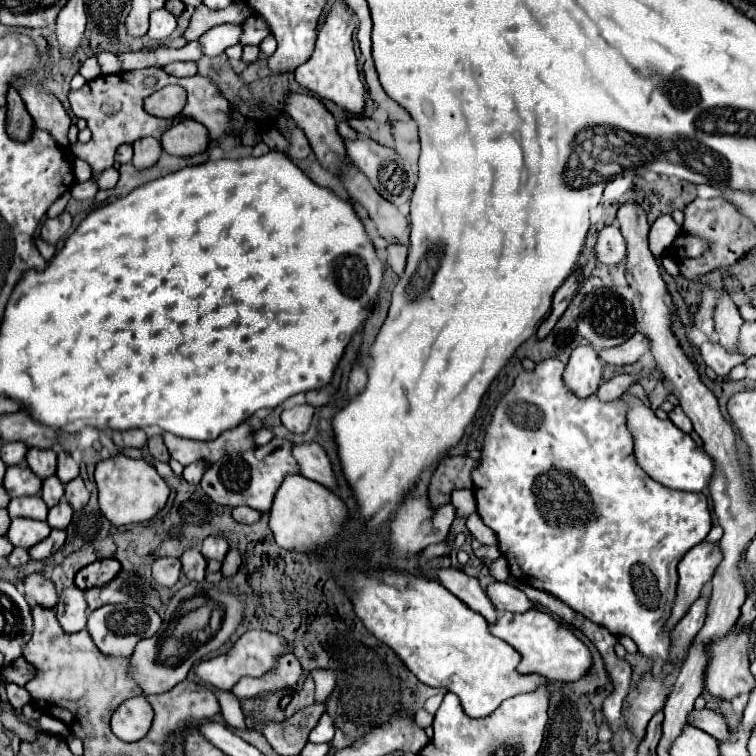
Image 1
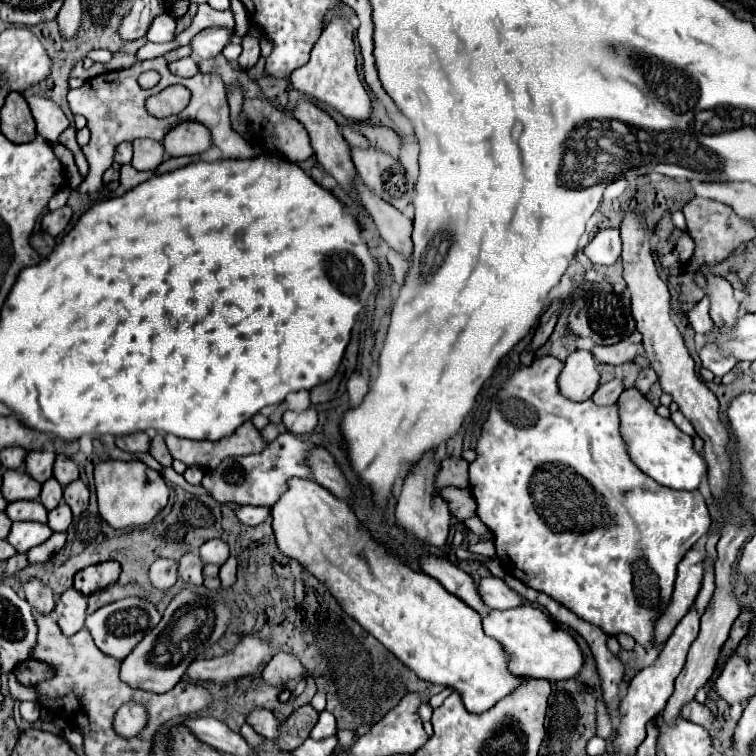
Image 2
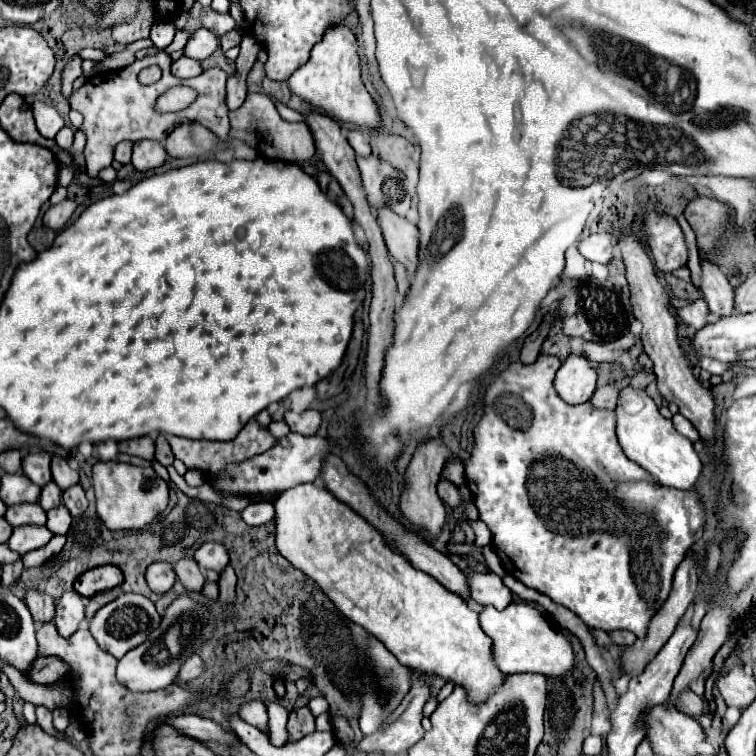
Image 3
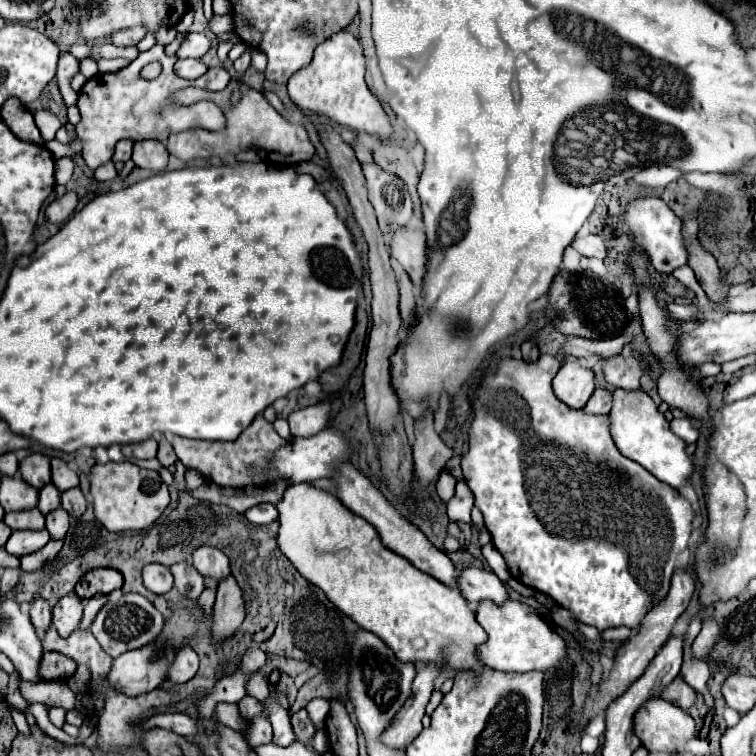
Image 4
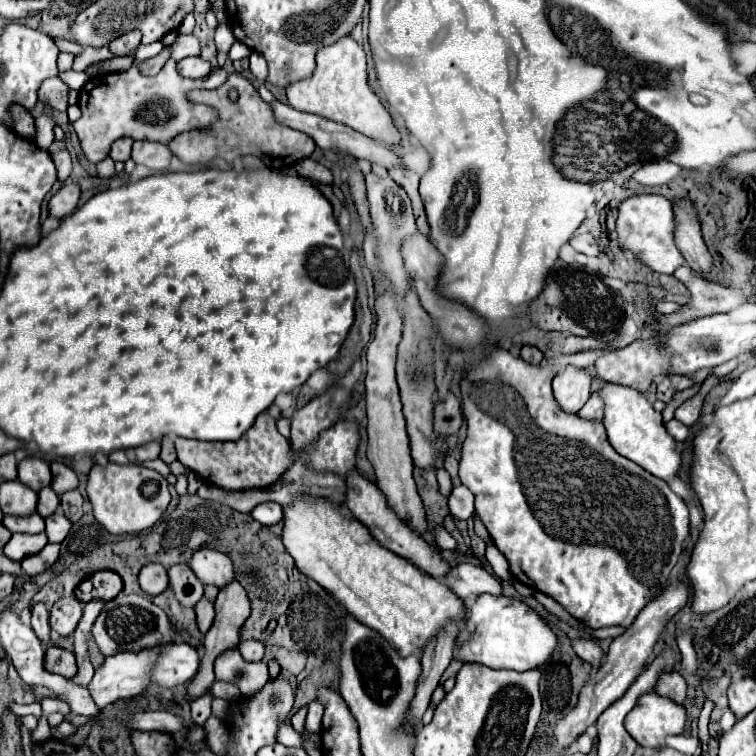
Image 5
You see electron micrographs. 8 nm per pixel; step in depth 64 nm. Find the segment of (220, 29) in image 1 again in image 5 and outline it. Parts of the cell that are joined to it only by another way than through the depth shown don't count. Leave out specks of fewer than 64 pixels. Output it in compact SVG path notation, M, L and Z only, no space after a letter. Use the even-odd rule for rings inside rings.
M178 34L176 42L172 44L172 58L178 62L178 60L184 60L188 56L198 56L202 52L202 42L194 36L194 34Z

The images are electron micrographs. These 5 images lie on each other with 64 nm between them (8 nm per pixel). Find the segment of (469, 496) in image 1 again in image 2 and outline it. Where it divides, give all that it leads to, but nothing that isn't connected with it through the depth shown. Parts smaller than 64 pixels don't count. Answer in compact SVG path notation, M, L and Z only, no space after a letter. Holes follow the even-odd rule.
M444 488L442 490L442 498L448 502L450 506L450 512L456 520L464 522L466 518L472 518L476 514L476 500L472 496L472 492L466 488L466 490L460 490L460 488Z

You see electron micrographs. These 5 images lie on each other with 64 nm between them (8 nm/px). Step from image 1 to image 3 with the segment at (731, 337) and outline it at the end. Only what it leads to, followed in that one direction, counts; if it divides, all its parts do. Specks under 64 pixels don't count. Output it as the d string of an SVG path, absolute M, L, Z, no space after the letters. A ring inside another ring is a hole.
M702 260L702 286L700 286L704 300L712 314L724 318L734 316L734 288L730 286L728 278L708 260Z

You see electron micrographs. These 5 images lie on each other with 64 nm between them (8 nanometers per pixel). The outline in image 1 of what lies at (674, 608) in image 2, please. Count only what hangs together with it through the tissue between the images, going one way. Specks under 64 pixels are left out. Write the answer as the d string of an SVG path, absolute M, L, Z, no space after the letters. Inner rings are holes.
M702 542L700 546L694 546L684 560L678 564L678 596L672 608L672 616L668 620L668 628L672 630L678 620L684 616L684 612L692 606L692 600L700 596L702 586L712 578L714 570L718 568L722 558L720 544Z

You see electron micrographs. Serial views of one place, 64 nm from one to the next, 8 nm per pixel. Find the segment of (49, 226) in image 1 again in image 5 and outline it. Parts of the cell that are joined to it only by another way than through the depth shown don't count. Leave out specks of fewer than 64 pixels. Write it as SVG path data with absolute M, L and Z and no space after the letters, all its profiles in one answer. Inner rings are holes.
M64 184L48 202L48 212L52 218L64 218L76 210L80 198L80 188L76 184Z

